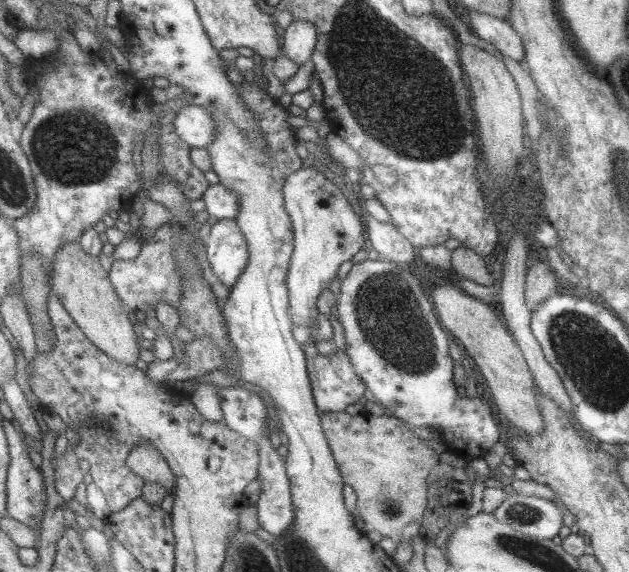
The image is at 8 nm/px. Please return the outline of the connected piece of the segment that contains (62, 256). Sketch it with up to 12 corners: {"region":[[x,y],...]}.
{"region":[[80,243],[57,251],[50,289],[114,360],[141,348],[99,258]]}

